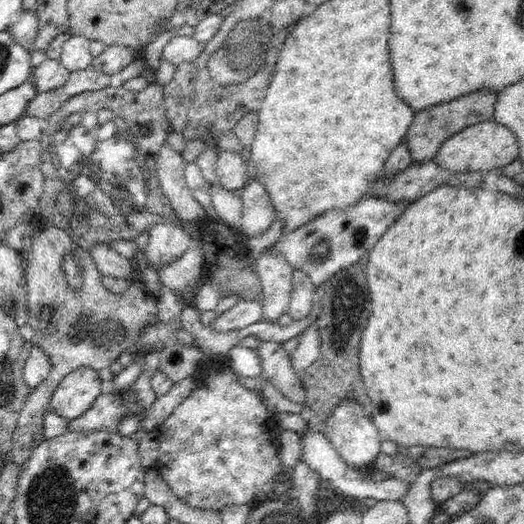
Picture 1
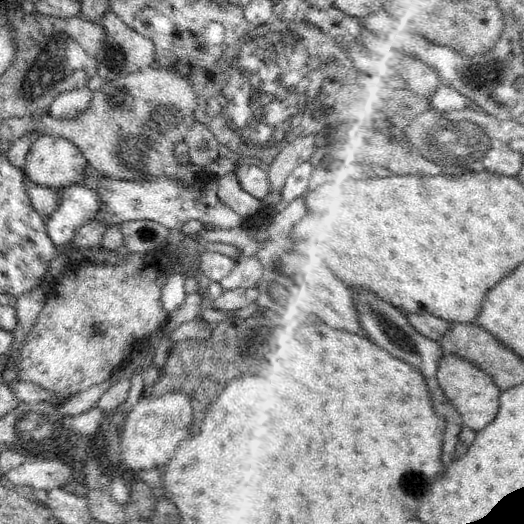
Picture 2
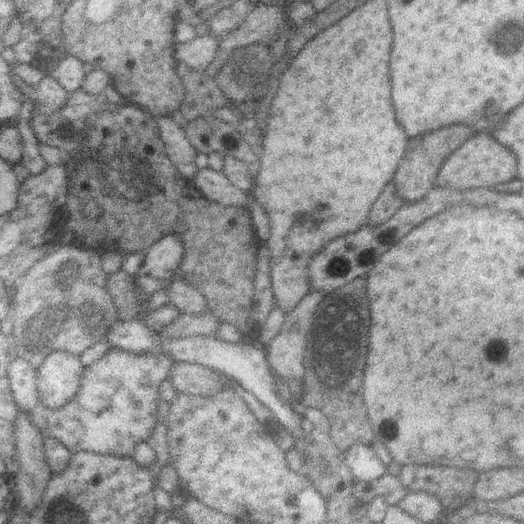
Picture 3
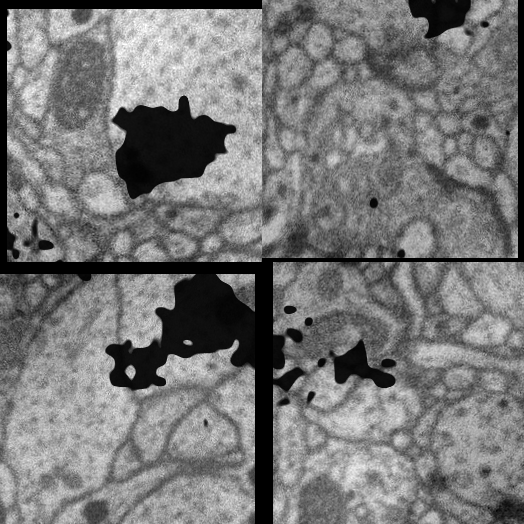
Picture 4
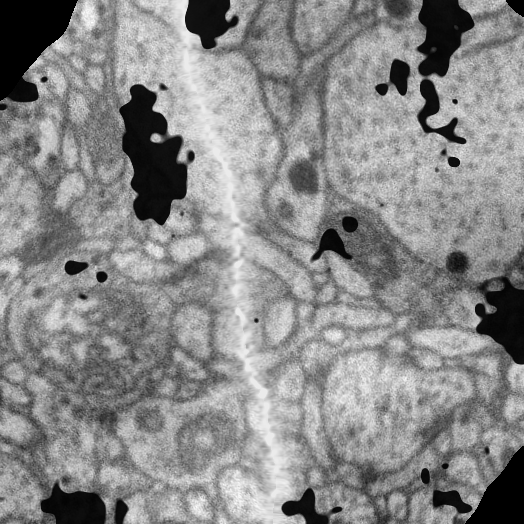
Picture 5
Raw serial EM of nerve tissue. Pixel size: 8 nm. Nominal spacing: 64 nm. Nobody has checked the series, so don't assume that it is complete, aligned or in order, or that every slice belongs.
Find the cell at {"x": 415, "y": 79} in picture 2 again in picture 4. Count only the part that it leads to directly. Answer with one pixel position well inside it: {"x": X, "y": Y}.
{"x": 457, "y": 36}

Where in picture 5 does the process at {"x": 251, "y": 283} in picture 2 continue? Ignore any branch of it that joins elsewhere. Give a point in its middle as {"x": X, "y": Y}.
{"x": 253, "y": 245}

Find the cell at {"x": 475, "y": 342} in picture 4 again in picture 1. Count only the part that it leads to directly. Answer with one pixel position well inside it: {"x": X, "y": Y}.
{"x": 245, "y": 313}

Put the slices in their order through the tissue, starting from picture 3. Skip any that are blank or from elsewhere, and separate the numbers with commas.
3, 4, 5, 1, 2

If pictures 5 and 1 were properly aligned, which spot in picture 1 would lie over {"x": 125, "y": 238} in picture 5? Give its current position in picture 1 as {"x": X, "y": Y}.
{"x": 183, "y": 137}

